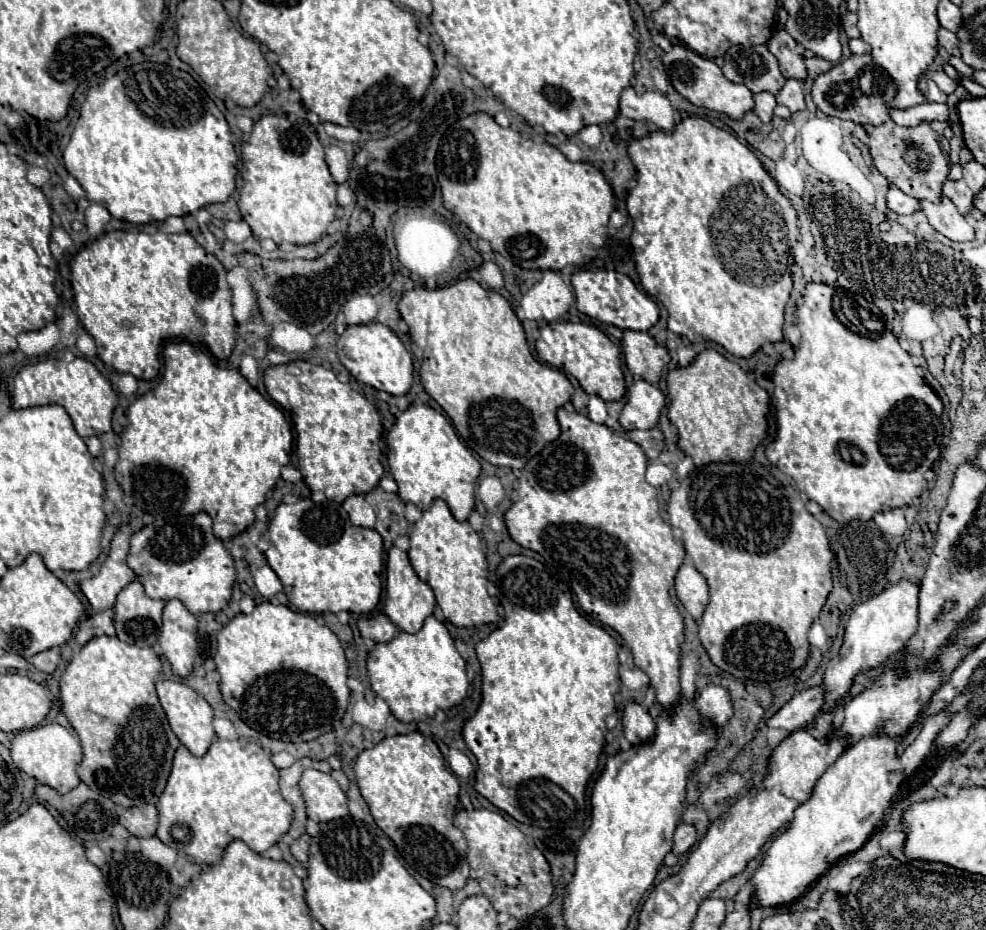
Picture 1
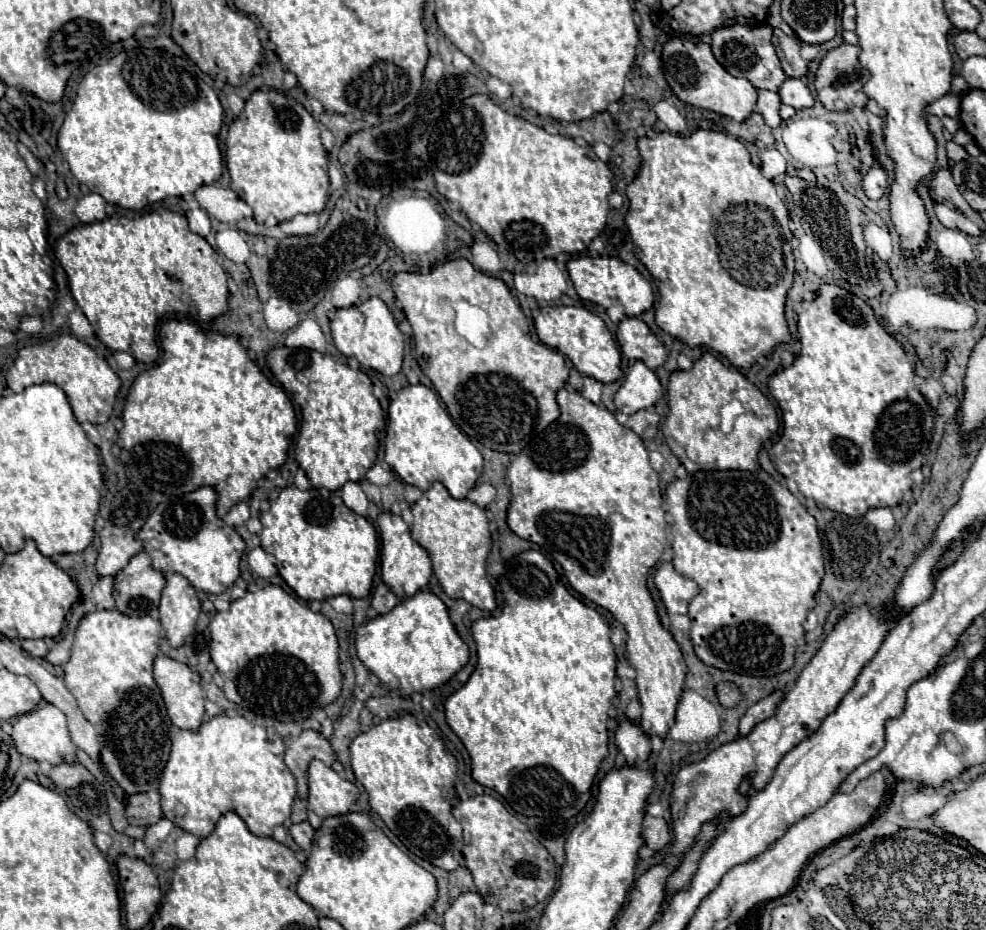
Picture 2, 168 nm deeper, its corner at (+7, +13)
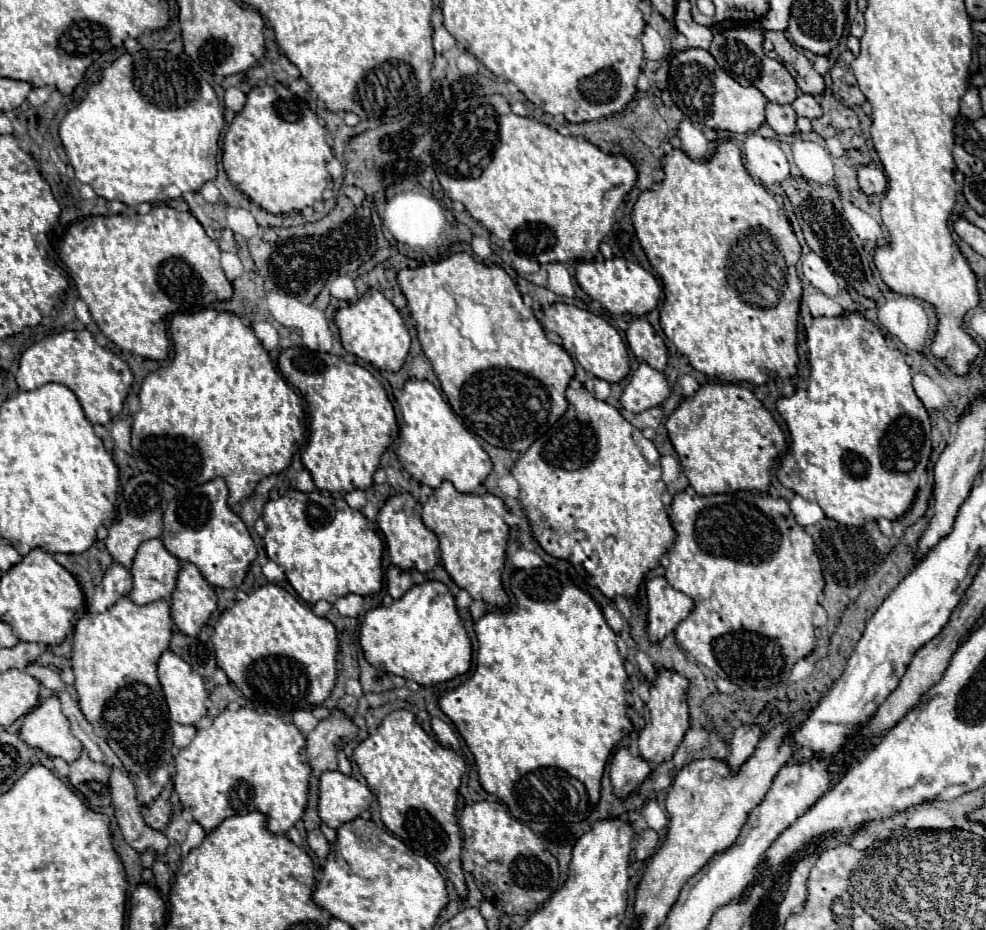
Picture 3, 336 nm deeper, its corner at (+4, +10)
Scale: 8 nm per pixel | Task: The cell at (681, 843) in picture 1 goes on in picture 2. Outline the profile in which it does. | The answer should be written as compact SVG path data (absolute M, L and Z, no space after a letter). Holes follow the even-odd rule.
M645 816L643 820L643 838L645 844L653 850L663 850L669 840L671 840L671 832L667 822L661 816Z

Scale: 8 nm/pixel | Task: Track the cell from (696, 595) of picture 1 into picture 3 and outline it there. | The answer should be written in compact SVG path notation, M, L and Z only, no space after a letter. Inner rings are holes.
M654 577L646 581L646 597L648 597L648 639L650 643L660 643L666 635L670 635L676 625L690 615L694 601L684 593L670 587L664 577Z

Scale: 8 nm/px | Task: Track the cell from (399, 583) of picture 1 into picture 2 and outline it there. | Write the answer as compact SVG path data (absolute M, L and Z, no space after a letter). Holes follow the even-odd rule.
M383 512L377 518L377 526L381 532L381 578L387 584L387 588L401 600L415 596L419 590L423 590L431 578L431 560L427 552L411 540L409 526L403 522L401 516Z

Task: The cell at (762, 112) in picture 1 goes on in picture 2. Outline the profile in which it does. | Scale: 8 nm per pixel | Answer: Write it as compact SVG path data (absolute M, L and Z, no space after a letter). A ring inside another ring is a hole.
M759 90L757 92L757 102L755 102L755 112L759 112L763 118L765 118L765 124L775 128L779 126L783 120L779 116L779 96L777 92L771 92L771 90Z

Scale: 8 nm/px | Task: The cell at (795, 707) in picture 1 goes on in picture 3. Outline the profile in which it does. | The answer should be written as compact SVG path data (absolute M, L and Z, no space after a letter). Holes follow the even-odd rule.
M742 725L734 731L734 737L730 741L730 753L726 759L730 771L738 771L740 765L744 765L752 757L758 741L760 741L760 729L756 725Z

